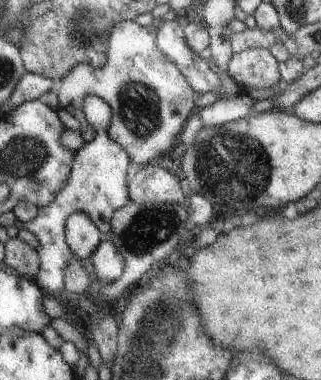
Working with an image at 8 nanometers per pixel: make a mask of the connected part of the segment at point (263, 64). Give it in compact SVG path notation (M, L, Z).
M250 47L233 53L226 74L239 87L247 90L271 89L278 80L278 63L267 49Z

